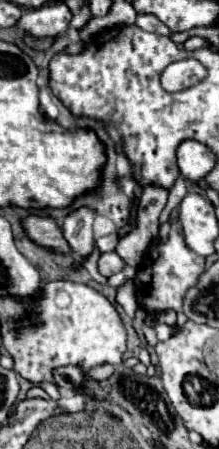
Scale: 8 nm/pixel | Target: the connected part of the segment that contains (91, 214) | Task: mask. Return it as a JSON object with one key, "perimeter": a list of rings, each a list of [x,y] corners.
{"perimeter":[[[77,208],[63,220],[63,234],[75,256],[87,256],[93,250],[93,222],[97,212],[93,208]]]}

